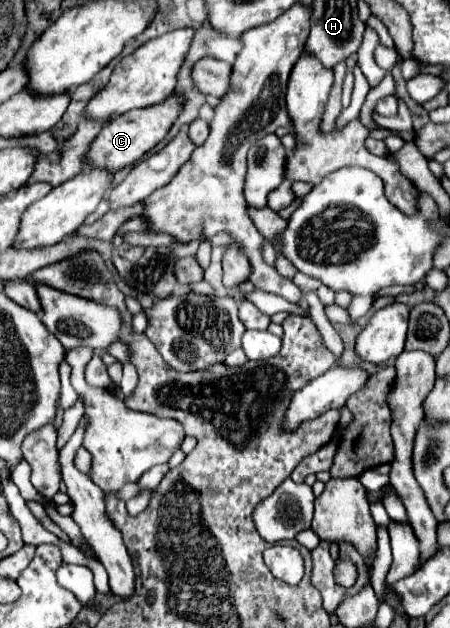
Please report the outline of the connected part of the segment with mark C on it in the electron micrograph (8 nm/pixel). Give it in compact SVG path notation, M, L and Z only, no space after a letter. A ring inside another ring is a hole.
M171 94L167 100L163 100L161 104L151 106L151 108L141 108L141 110L133 110L133 112L125 112L121 116L115 116L101 130L101 134L95 138L95 142L91 144L89 164L91 166L99 166L99 168L109 170L111 174L115 174L117 170L125 168L127 164L137 162L145 152L155 148L165 138L165 134L169 132L169 128L177 120L183 104L185 104L185 96L183 94L181 96L179 94Z

